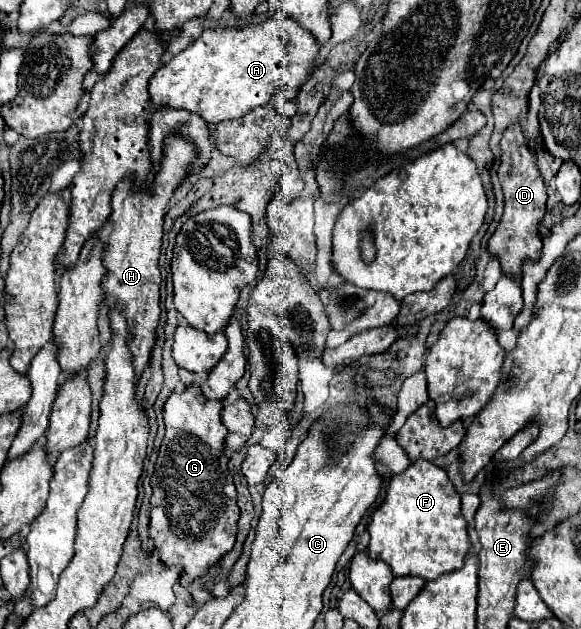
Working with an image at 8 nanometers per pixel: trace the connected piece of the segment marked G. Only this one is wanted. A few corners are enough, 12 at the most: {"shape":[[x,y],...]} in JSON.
{"shape":[[238,315],[206,381],[164,405],[150,537],[202,577],[234,547],[220,411],[244,375]]}

